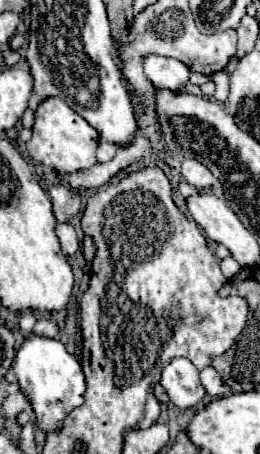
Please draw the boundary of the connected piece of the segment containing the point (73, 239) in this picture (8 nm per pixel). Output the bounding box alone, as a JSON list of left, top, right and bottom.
[55,223,79,255]

